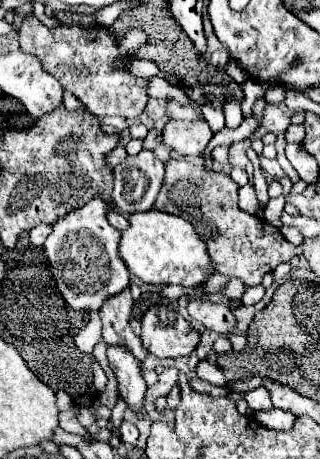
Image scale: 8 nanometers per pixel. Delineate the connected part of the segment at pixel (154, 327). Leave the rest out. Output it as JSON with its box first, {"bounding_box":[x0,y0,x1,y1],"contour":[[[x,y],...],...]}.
{"bounding_box":[141,298,201,358],"contour":[[[161,298],[141,318],[141,340],[149,354],[157,358],[177,358],[191,354],[201,334],[179,314],[177,300]]]}

